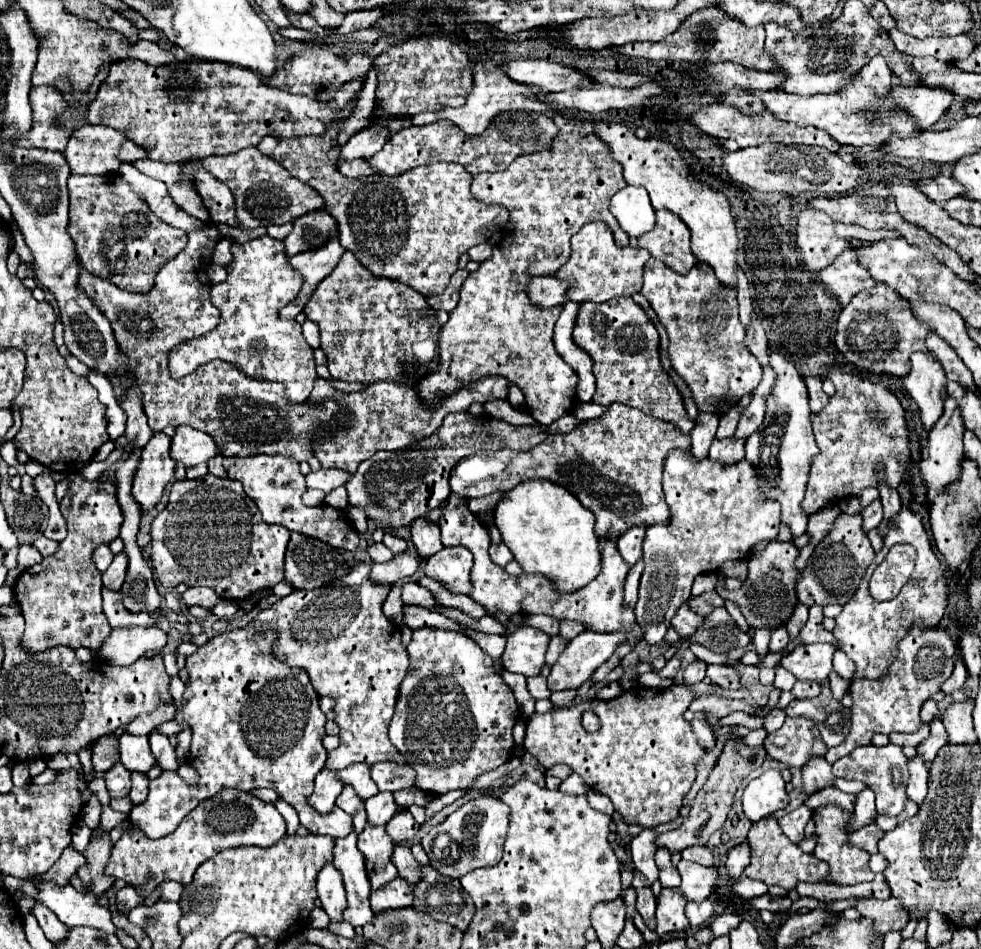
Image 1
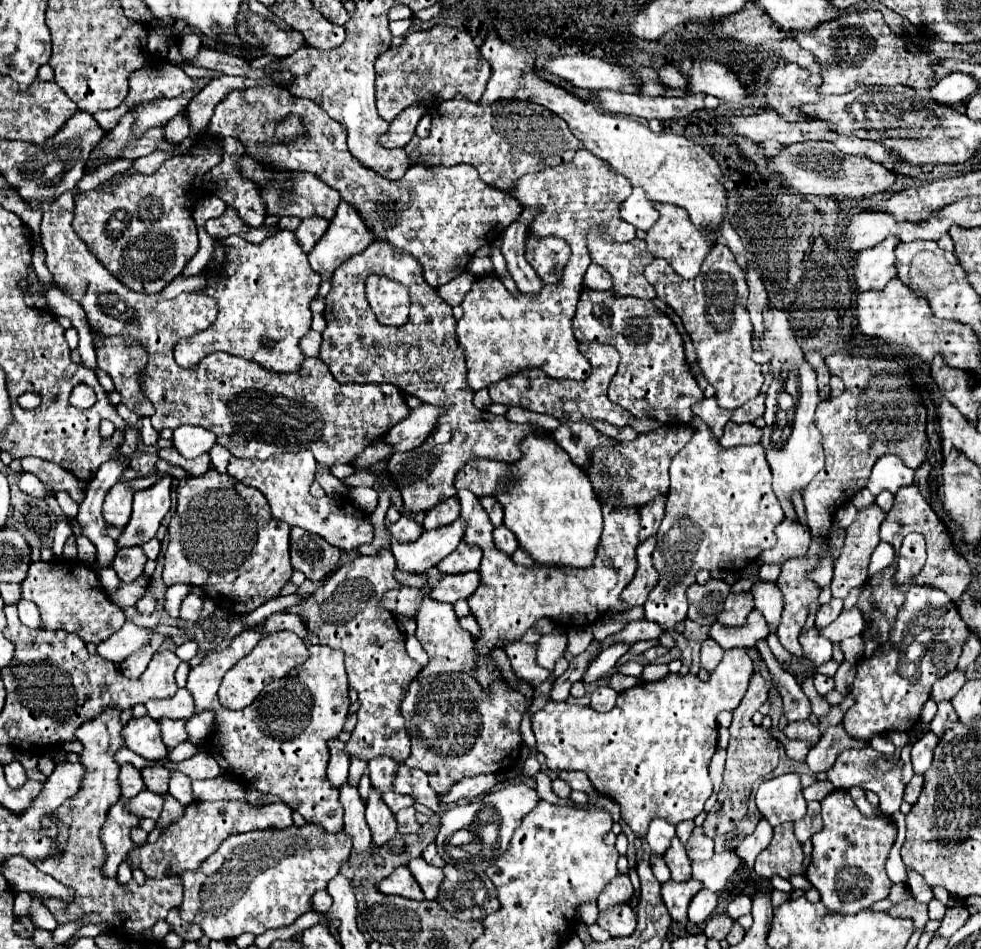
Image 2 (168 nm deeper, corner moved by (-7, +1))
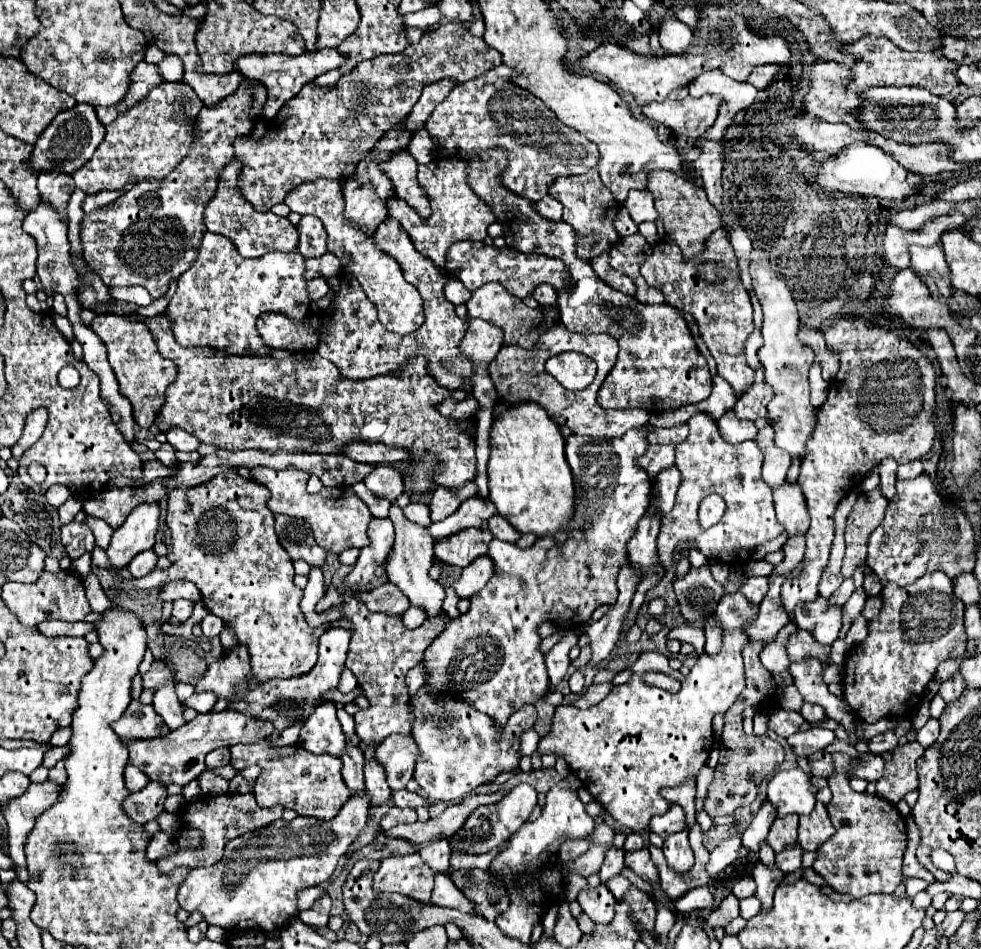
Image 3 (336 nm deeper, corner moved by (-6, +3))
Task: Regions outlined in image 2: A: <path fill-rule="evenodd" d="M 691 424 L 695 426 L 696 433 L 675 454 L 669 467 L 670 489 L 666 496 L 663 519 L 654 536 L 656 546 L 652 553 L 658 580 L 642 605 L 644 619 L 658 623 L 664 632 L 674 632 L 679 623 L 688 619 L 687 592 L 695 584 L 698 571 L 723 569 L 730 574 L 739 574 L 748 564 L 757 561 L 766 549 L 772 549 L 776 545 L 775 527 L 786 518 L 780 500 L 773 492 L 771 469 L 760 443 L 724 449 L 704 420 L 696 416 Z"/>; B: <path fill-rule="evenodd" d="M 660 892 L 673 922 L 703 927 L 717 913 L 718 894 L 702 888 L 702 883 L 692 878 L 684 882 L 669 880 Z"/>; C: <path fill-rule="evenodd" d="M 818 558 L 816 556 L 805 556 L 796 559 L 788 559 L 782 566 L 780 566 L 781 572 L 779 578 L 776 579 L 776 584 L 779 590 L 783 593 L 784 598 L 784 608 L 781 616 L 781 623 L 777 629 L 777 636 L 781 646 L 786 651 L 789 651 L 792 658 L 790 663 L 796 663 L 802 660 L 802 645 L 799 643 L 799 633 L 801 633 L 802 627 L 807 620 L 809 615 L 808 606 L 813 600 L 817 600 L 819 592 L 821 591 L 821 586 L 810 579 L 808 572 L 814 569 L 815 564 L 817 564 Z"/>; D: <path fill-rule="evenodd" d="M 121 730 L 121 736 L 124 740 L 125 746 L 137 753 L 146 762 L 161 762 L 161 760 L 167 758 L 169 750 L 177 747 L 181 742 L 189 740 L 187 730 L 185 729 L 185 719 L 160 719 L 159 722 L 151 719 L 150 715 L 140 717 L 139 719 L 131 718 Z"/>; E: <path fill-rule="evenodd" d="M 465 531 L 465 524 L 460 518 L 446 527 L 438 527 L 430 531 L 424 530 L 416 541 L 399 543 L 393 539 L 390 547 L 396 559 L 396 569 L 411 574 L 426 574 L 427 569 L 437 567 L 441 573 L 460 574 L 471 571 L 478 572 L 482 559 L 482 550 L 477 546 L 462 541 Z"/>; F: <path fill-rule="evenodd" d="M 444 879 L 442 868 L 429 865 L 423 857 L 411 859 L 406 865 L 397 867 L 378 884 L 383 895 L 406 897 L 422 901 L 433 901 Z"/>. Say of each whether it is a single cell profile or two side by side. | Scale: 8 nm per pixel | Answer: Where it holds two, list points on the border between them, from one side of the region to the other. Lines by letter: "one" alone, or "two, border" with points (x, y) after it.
A: one
B: two, border (701, 887), (688, 904), (687, 917), (689, 924)
C: one
D: two, border (158, 722), (160, 738), (168, 750)
E: two, border (461, 539), (457, 546), (436, 566)
F: two, border (407, 866), (407, 870), (415, 879), (425, 898)

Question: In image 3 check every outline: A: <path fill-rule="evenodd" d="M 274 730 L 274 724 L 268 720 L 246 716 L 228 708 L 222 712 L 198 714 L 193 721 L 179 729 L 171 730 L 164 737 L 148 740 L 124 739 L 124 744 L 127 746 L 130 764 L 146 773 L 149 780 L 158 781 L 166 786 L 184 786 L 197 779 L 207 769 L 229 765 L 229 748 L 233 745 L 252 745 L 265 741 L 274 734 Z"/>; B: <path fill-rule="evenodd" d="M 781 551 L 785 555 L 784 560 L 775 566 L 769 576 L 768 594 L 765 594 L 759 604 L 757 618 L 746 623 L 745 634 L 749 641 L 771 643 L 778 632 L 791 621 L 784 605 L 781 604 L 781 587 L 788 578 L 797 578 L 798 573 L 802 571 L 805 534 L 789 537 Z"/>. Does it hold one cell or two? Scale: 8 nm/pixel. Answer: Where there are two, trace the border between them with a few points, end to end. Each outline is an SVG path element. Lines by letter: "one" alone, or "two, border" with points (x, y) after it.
A: two, border (228, 748), (225, 746), (214, 748), (203, 759), (208, 768)
B: two, border (801, 564), (799, 563), (788, 572), (771, 575)

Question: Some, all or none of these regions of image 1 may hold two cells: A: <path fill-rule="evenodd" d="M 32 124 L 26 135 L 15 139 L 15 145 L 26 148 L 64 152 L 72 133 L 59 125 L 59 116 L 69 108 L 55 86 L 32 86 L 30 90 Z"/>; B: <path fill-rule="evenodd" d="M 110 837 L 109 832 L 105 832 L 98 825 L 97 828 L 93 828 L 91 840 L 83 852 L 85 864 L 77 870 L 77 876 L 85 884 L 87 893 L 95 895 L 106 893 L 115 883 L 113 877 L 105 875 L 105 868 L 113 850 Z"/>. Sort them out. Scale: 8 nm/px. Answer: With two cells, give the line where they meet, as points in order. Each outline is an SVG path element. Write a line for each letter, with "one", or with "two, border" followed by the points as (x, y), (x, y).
A: one
B: one

